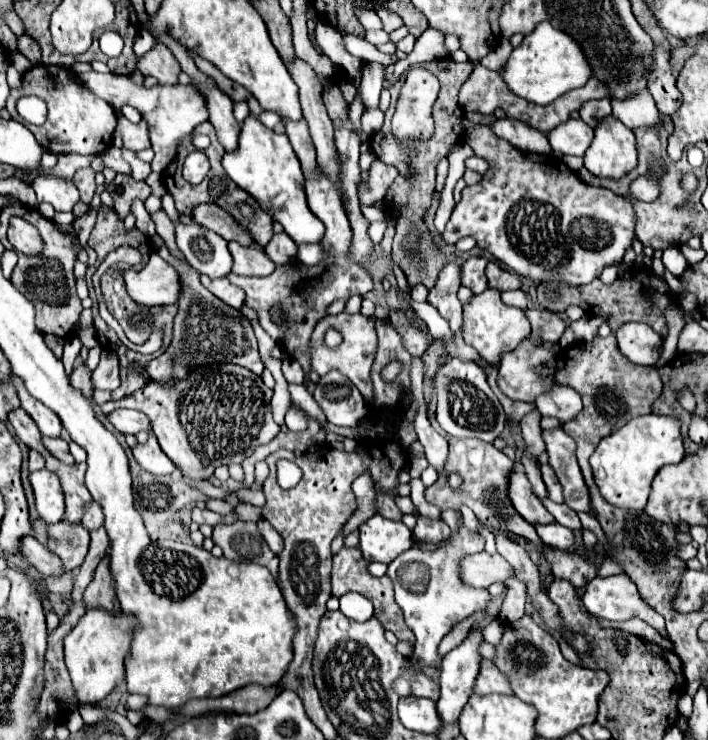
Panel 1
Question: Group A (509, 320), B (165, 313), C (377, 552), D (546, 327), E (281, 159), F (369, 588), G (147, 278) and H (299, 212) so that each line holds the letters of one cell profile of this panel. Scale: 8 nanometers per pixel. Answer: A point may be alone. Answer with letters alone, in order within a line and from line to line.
A
B
C
D
E H
F
G

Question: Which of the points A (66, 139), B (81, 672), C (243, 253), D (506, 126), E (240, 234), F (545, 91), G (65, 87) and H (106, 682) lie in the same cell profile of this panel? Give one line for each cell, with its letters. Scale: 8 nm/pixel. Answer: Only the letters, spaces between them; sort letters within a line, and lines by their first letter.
A G
B H
C
D
E
F

